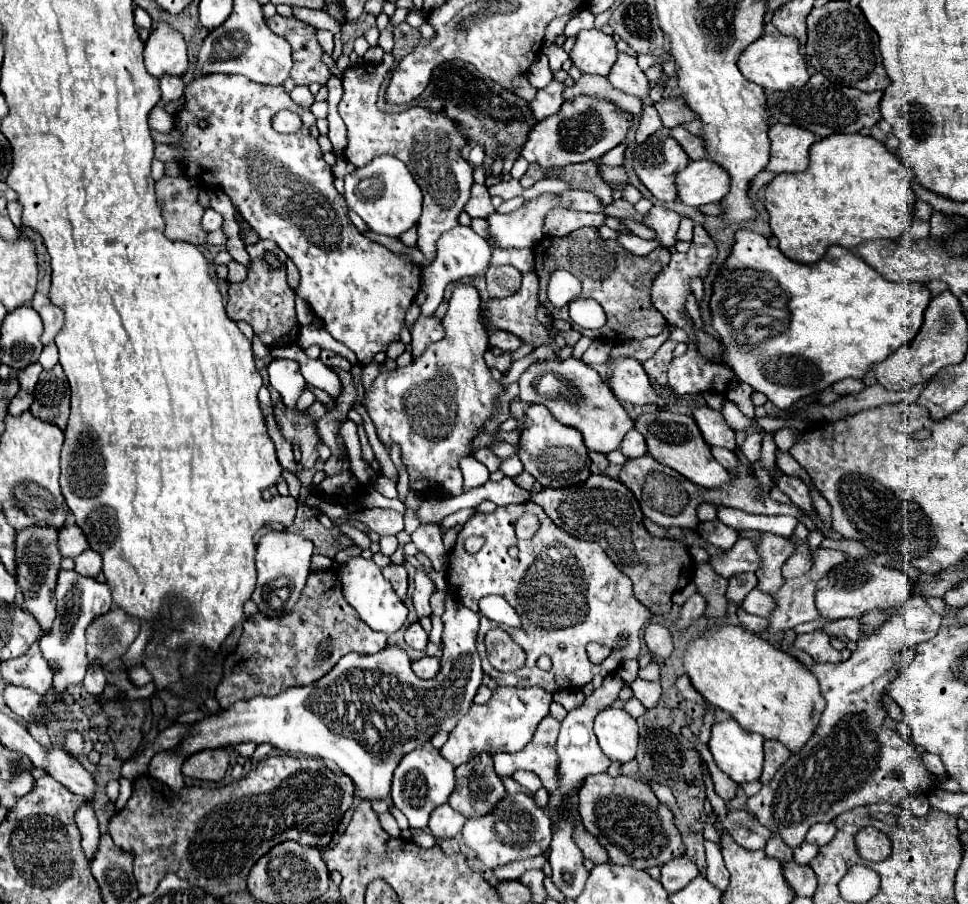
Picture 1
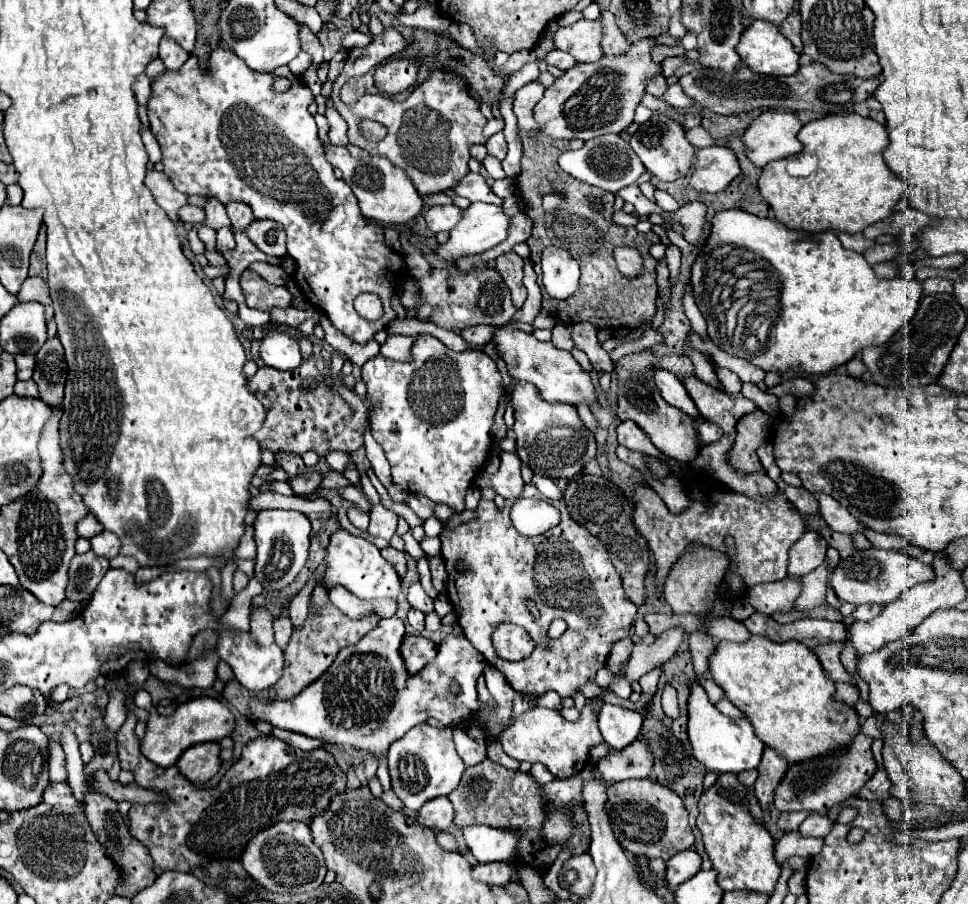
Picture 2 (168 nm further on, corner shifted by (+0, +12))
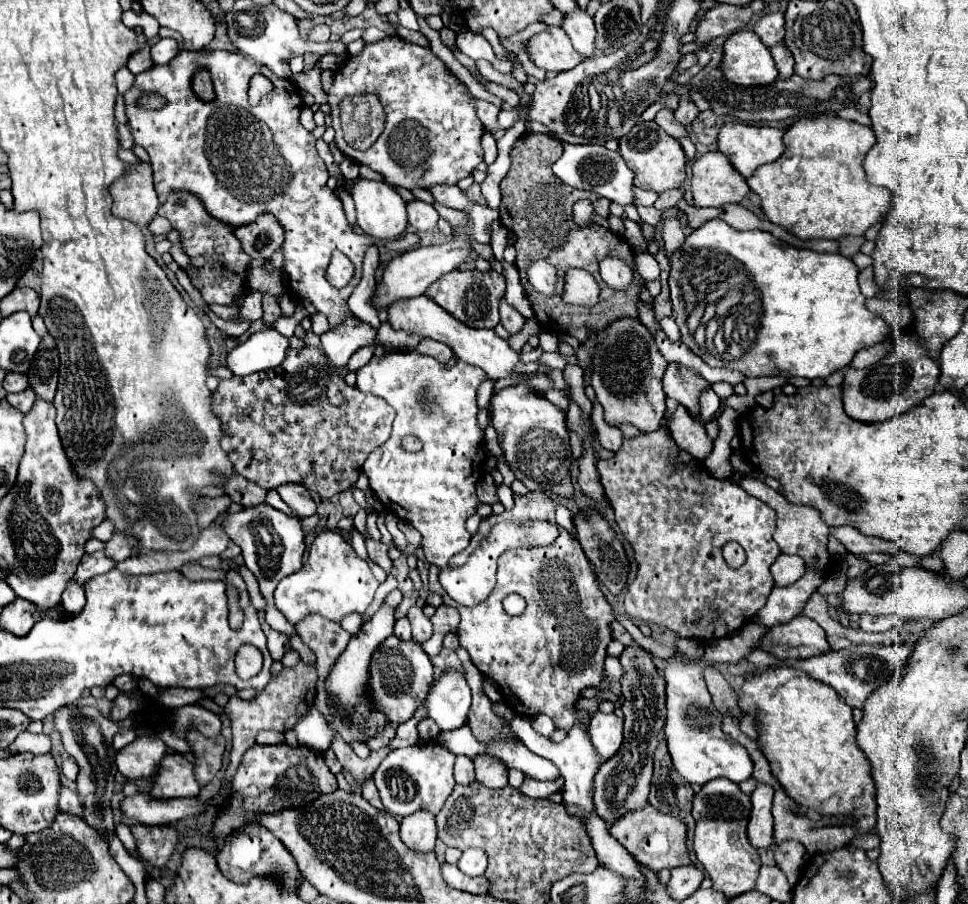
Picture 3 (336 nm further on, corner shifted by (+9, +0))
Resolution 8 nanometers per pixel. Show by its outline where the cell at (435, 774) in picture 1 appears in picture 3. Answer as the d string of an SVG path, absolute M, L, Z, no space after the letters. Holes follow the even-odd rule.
M434 741L388 753L388 757L380 763L380 767L374 773L374 781L380 791L384 809L396 817L412 815L418 809L424 809L436 815L456 785L452 775L454 761L456 757L446 747Z

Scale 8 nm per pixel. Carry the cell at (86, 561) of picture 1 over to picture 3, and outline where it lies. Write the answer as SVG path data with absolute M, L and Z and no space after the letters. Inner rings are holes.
M114 533L114 537L106 543L106 555L116 559L116 561L124 561L132 555L132 547L134 547L134 541L138 541L136 537L128 537L126 533Z

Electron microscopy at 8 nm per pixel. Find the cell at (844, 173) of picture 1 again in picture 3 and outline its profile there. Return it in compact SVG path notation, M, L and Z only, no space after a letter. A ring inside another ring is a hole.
M834 115L798 119L784 133L786 151L778 161L766 163L754 171L748 185L762 199L766 217L794 233L800 239L838 239L842 235L864 235L868 227L884 219L892 207L892 195L886 187L870 185L864 173L864 157L876 143L874 131L866 125L846 121Z

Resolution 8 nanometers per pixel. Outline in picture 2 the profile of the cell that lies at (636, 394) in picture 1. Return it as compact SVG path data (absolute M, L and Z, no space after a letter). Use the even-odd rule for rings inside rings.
M655 369L653 371L653 381L655 381L655 387L659 389L659 393L663 395L663 399L669 405L677 407L683 413L689 413L691 417L699 417L699 411L695 409L695 403L687 397L687 391L685 391L683 383L671 371Z

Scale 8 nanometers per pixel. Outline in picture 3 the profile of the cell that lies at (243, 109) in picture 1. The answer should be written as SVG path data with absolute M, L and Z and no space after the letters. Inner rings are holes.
M182 49L168 65L154 65L144 73L138 73L134 77L132 87L124 93L126 101L126 117L128 125L134 137L136 145L142 145L150 155L150 165L154 171L154 185L158 185L158 199L160 203L166 201L170 191L182 189L188 193L198 195L206 211L212 213L212 217L230 223L234 227L246 225L258 217L258 213L272 213L280 225L286 229L286 241L282 245L284 257L286 257L286 273L290 281L290 291L296 297L308 297L320 313L324 313L330 321L330 327L338 327L348 315L348 303L346 299L354 291L354 287L360 283L362 277L362 259L364 251L372 245L372 239L368 235L356 233L344 215L342 201L336 197L334 191L326 187L328 181L328 169L314 147L314 137L310 131L306 131L298 117L304 107L302 95L296 89L296 85L290 79L276 77L270 73L270 69L258 65L250 57L242 53L230 53L230 51L186 51ZM198 69L208 69L214 85L214 101L204 103L194 91L192 91L192 77ZM254 73L266 75L274 89L260 99L258 105L248 103L248 81ZM156 91L158 95L166 97L168 103L158 111L138 109L136 99L142 93ZM332 251L342 251L352 263L354 263L354 277L344 289L336 289L326 281L326 267L330 263Z

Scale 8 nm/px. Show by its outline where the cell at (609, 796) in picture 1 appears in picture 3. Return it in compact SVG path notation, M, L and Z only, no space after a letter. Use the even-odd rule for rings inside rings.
M646 805L646 809L638 809L634 813L626 813L626 817L622 817L616 825L610 827L610 835L620 841L634 859L644 865L650 865L650 869L654 871L660 871L664 867L674 869L680 865L690 865L686 849L686 825L676 817L668 817L656 811L652 805Z

